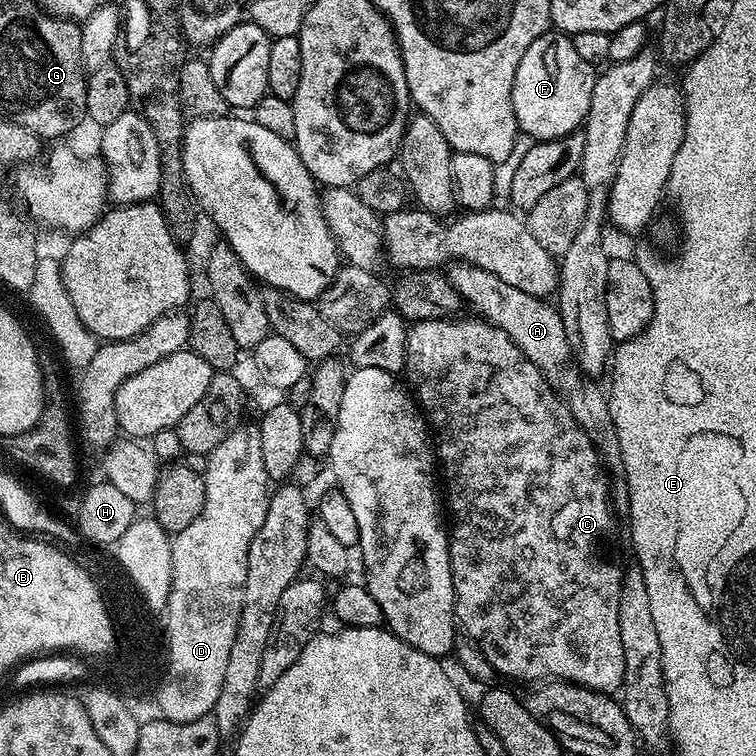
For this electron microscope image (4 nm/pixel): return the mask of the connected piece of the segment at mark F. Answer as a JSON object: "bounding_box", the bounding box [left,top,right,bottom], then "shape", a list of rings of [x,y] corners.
{"bounding_box":[512,30,597,141],"shape":[[[559,30],[543,32],[522,54],[514,74],[512,105],[516,126],[521,133],[533,136],[533,141],[556,140],[568,136],[585,123],[590,110],[590,98],[596,85],[597,69],[574,50],[572,36]]]}

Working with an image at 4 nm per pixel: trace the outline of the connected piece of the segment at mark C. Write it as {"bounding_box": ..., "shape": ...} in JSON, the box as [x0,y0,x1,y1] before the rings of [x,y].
{"bounding_box":[403,318,626,694],"shape":[[[449,318],[447,320],[422,320],[413,323],[408,329],[408,341],[406,342],[406,358],[404,359],[403,375],[408,376],[408,380],[412,383],[411,391],[414,393],[415,399],[418,401],[419,407],[422,409],[423,415],[426,417],[427,423],[430,425],[431,431],[441,436],[440,444],[438,440],[438,464],[442,469],[442,480],[448,483],[448,508],[452,511],[452,520],[450,516],[450,535],[448,537],[448,553],[450,554],[450,574],[454,582],[454,594],[456,595],[456,622],[462,629],[469,641],[475,644],[481,652],[484,653],[486,662],[490,662],[493,673],[497,677],[509,676],[512,680],[532,680],[531,682],[547,682],[553,678],[557,680],[566,680],[569,684],[580,684],[583,688],[592,688],[596,692],[612,694],[623,685],[624,682],[624,659],[622,658],[622,630],[618,628],[618,606],[620,605],[620,595],[622,594],[622,582],[626,575],[625,565],[620,565],[620,524],[616,521],[618,515],[617,509],[614,507],[613,501],[610,499],[610,479],[609,473],[606,471],[605,465],[602,463],[602,457],[592,445],[592,439],[588,437],[582,430],[582,426],[578,426],[578,422],[574,418],[574,414],[570,414],[570,410],[561,400],[559,392],[551,388],[546,382],[546,378],[538,370],[538,366],[534,366],[534,362],[530,362],[528,356],[522,354],[522,350],[518,350],[518,346],[514,346],[512,339],[504,333],[501,328],[495,328],[493,324],[489,324],[483,318],[475,318],[476,320],[460,320],[461,318]]]}

